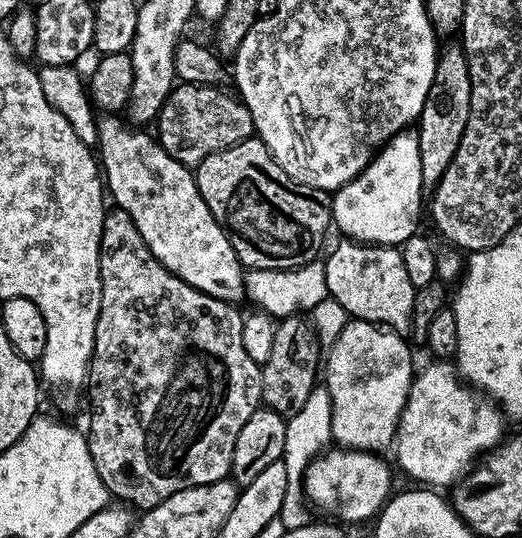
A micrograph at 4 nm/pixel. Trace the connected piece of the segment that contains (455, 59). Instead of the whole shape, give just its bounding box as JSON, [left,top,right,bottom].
[415,42,471,194]

